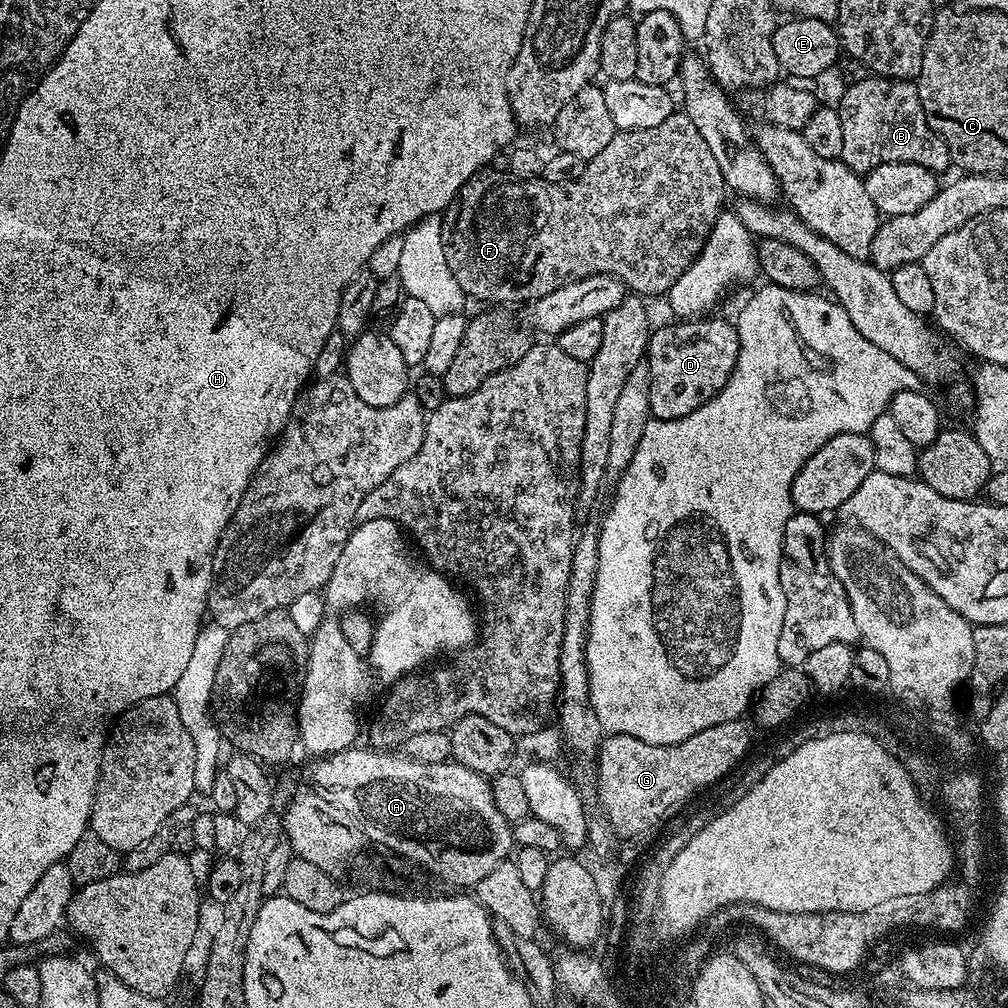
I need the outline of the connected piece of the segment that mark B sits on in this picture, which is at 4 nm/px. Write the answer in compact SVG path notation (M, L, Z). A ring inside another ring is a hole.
M865 75L865 80L852 84L838 103L842 118L842 154L847 168L867 174L880 164L906 162L917 164L937 174L950 168L948 151L942 138L930 130L915 83L891 80L885 76Z

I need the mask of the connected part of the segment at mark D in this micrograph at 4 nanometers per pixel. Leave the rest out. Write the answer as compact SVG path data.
M688 318L668 324L648 337L646 363L650 370L650 410L658 420L677 420L713 400L729 380L738 358L738 328L724 320Z

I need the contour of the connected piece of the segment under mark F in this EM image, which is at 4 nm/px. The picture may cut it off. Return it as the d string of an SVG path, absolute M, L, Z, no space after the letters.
M673 114L666 118L666 122L658 122L658 126L646 126L629 132L617 131L602 154L596 156L596 164L585 163L582 174L573 181L564 181L561 184L552 184L541 178L530 180L519 179L507 171L488 172L481 170L473 174L464 183L455 200L448 205L442 216L444 226L444 249L446 250L446 262L450 266L450 272L458 282L458 286L469 296L477 296L480 300L489 300L492 304L524 304L543 298L559 287L568 283L574 283L584 277L594 275L611 274L624 282L633 293L641 297L656 296L667 293L678 278L682 278L684 271L700 257L705 242L708 241L710 230L714 222L719 218L724 204L724 192L726 185L724 175L714 158L710 154L710 146L706 146L706 138L698 134L698 126L690 122L687 114Z

